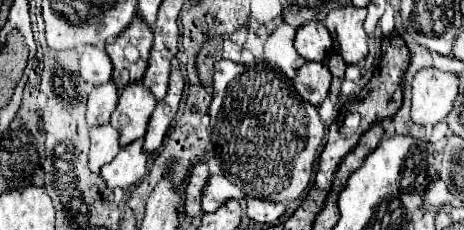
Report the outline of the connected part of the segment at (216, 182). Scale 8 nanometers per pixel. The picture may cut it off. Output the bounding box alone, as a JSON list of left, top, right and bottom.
[201,175,245,213]

